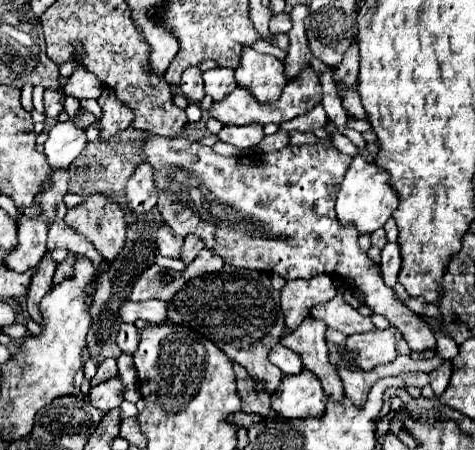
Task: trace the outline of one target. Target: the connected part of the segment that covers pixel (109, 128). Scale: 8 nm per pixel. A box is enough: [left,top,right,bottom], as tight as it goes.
[97,88,135,140]

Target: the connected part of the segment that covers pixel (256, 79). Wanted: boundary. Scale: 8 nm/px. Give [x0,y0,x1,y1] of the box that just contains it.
[235,46,287,102]

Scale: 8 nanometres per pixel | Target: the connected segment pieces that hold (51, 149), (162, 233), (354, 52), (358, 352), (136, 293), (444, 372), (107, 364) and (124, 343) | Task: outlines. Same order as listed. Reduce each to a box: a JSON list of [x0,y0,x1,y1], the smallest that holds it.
[[43,118,87,168],[155,226,181,258],[333,44,359,86],[329,326,403,368],[129,264,187,302],[429,362,451,396],[91,358,117,386],[117,324,139,354]]

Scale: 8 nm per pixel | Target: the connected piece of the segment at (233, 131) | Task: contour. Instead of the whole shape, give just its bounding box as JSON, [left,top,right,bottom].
[217,124,263,150]

